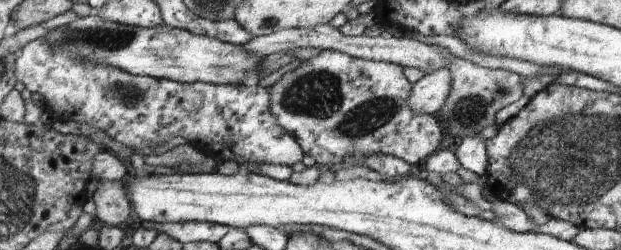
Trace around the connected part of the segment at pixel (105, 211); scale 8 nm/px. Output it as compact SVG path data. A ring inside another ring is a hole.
M98 181L93 193L95 215L108 226L122 225L132 214L133 205L128 199L124 182Z

